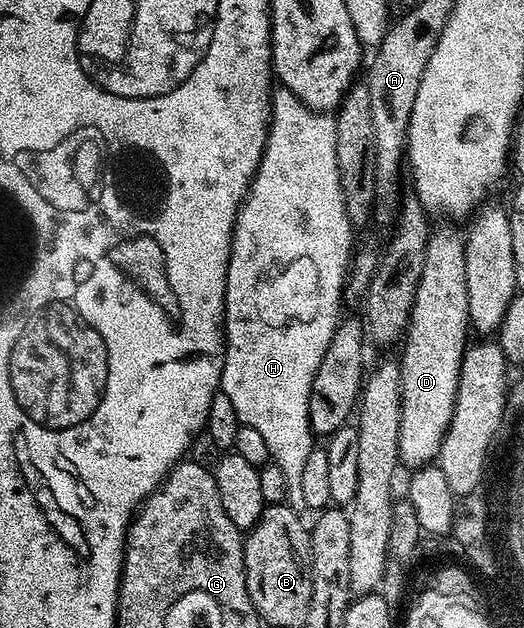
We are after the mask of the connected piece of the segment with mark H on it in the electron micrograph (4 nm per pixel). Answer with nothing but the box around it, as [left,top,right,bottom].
[219,90,353,505]

